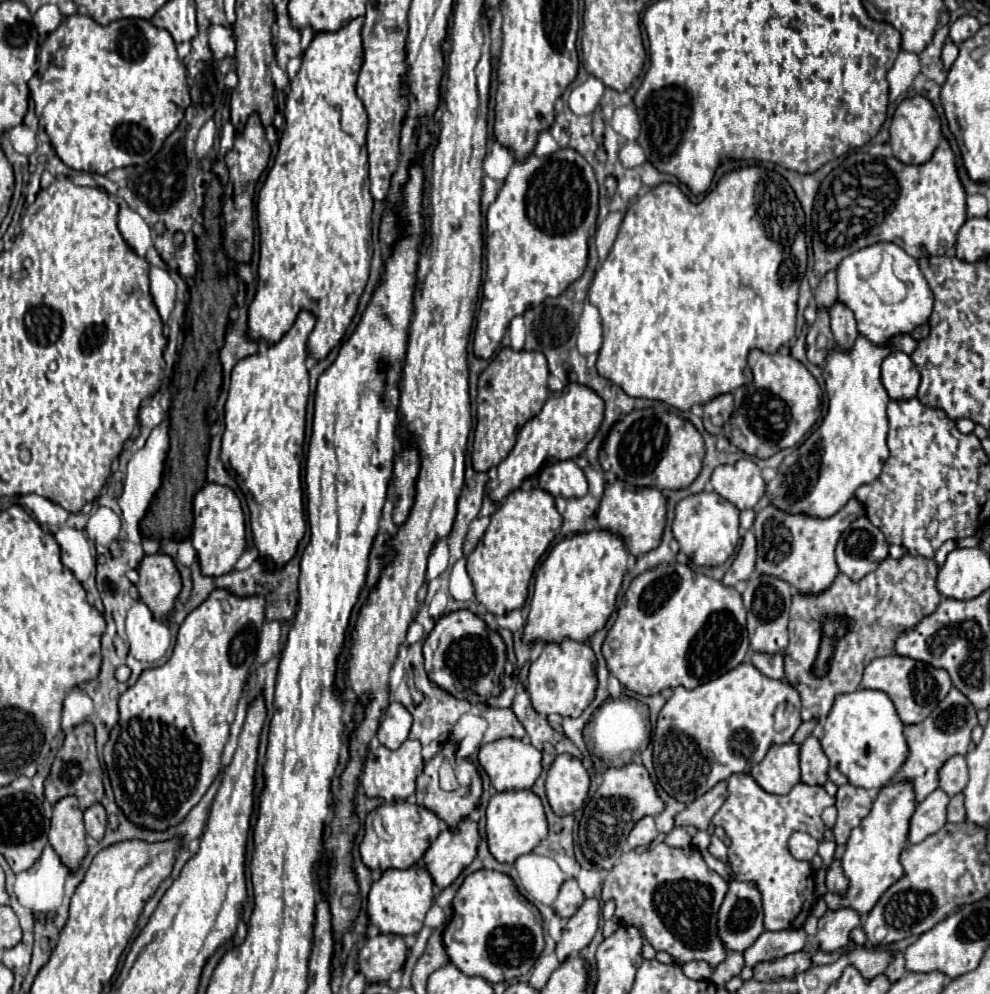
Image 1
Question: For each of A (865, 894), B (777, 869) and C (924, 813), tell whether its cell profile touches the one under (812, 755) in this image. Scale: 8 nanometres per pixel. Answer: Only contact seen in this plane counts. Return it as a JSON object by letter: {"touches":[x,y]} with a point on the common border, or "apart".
{"A":"apart","B":{"touches":[811,784]},"C":"apart"}

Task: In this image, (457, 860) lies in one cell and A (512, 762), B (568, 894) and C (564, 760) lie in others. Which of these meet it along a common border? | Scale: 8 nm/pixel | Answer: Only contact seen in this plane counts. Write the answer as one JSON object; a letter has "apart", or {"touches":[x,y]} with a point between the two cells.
{"A":"apart","B":"apart","C":"apart"}

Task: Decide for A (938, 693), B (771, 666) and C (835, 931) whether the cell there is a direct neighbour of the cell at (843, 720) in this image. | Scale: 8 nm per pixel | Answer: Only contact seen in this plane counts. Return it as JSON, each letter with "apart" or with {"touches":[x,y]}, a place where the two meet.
{"A":{"touches":[890,701]},"B":"apart","C":"apart"}

